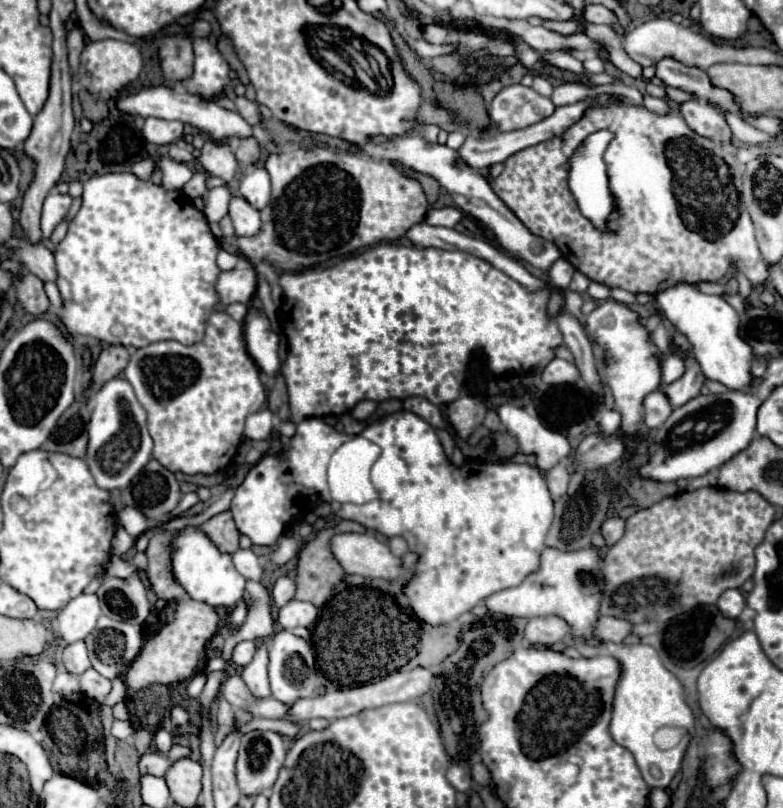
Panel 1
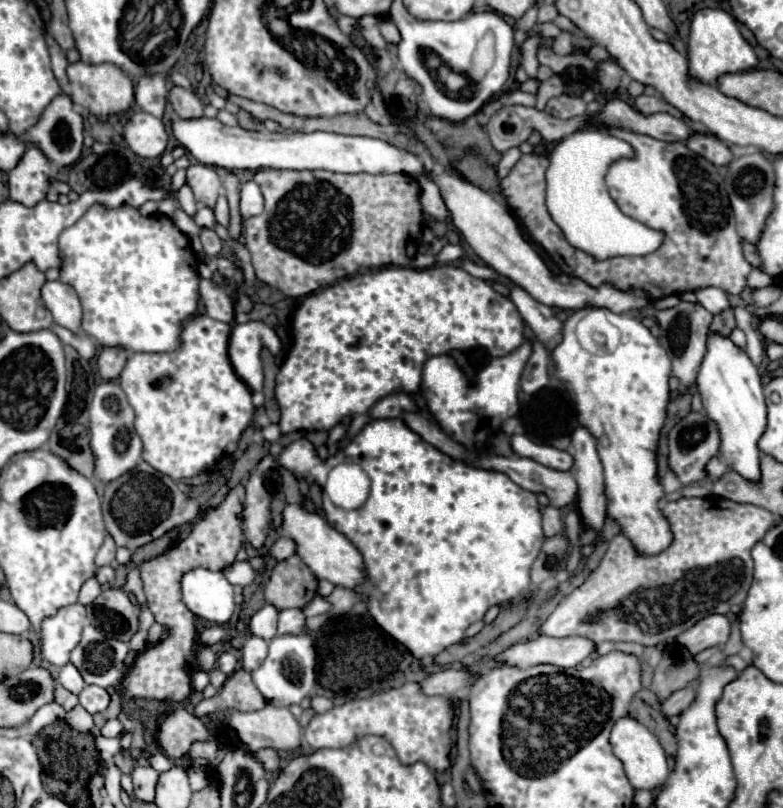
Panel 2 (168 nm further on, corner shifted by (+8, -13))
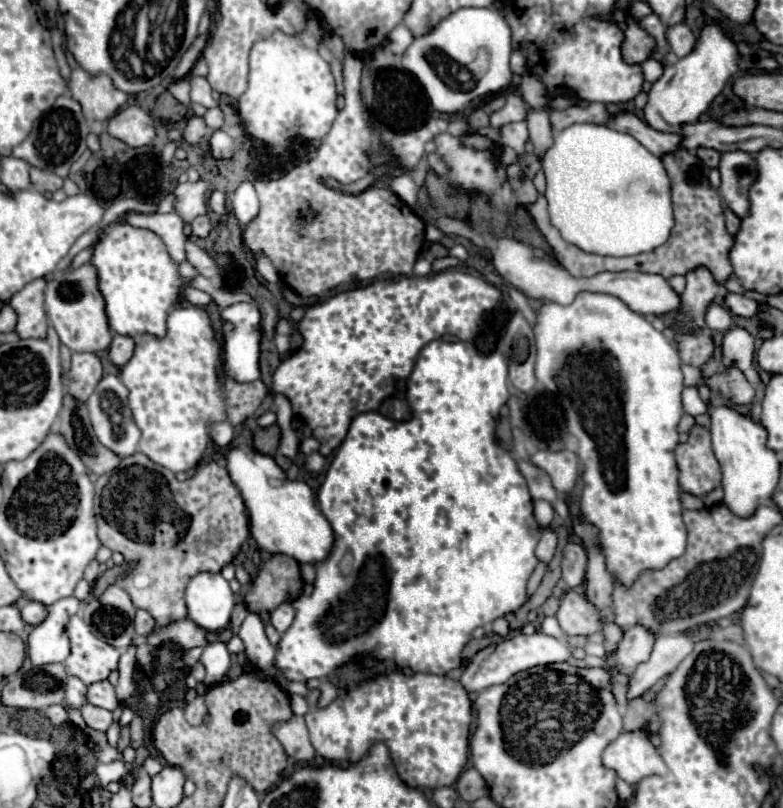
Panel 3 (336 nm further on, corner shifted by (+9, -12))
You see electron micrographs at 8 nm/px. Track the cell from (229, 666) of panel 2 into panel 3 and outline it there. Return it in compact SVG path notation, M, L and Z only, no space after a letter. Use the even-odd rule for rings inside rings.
M216 641L216 643L208 643L202 651L200 663L206 669L206 677L204 677L204 685L216 685L220 681L224 681L226 671L230 667L230 653L226 649L224 643Z

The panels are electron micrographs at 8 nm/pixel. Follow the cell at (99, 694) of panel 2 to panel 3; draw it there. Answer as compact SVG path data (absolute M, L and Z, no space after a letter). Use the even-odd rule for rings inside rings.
M108 679L90 685L90 687L88 687L88 701L90 701L92 705L104 707L104 709L108 709L108 711L114 711L116 705L118 705L116 693L114 693L114 685L112 685Z

